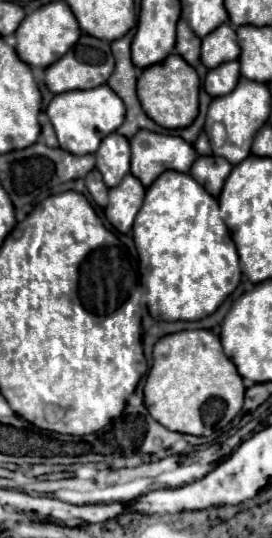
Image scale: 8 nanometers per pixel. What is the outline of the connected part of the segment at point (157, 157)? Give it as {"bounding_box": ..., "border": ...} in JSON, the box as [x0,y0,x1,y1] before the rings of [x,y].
{"bounding_box":[132,132,196,188],"border":[[[138,132],[132,140],[132,174],[148,188],[162,172],[176,170],[188,172],[190,164],[196,160],[192,144],[180,136],[156,134],[156,132]]]}

